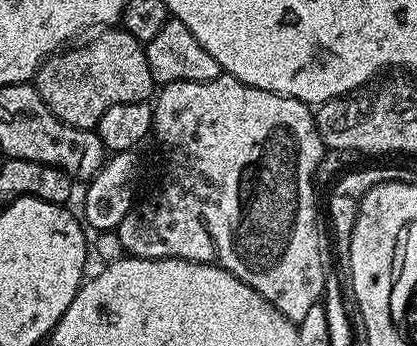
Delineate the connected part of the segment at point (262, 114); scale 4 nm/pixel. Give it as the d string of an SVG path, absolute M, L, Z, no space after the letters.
M221 73L219 78L205 82L170 82L161 90L164 91L155 95L152 107L152 134L160 141L160 150L164 153L164 183L161 184L160 190L154 191L149 198L141 197L116 227L115 231L122 240L125 255L134 258L181 258L191 262L218 264L226 272L238 276L238 280L250 284L250 288L254 288L254 292L274 304L274 308L278 308L282 316L299 324L308 309L314 308L314 304L321 301L326 277L324 254L320 251L320 226L316 223L318 190L314 185L315 172L323 159L326 147L320 138L320 129L316 127L313 107L302 100L242 84L242 80L225 73Z

